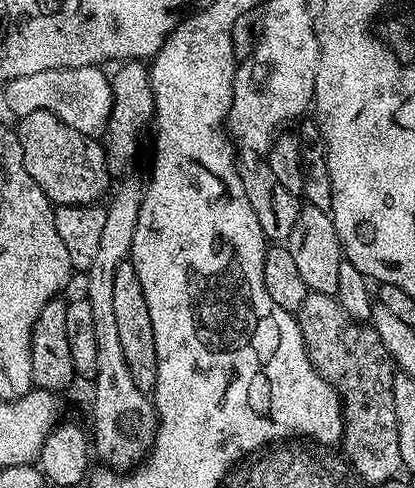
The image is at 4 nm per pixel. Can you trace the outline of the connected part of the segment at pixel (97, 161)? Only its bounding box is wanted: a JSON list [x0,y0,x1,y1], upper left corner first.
[17,111,113,206]

